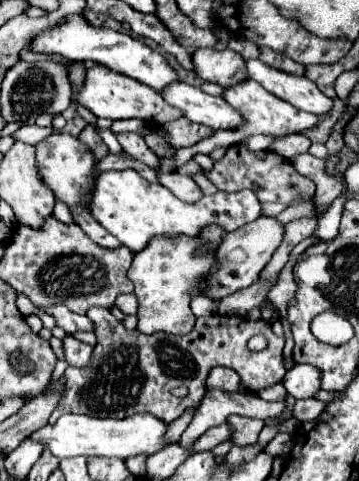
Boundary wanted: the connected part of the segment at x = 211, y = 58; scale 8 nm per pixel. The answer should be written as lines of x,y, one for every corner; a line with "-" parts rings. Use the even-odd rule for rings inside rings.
201,48
191,54
193,70
201,80
215,82
219,86
233,86
247,78
245,60
233,50

